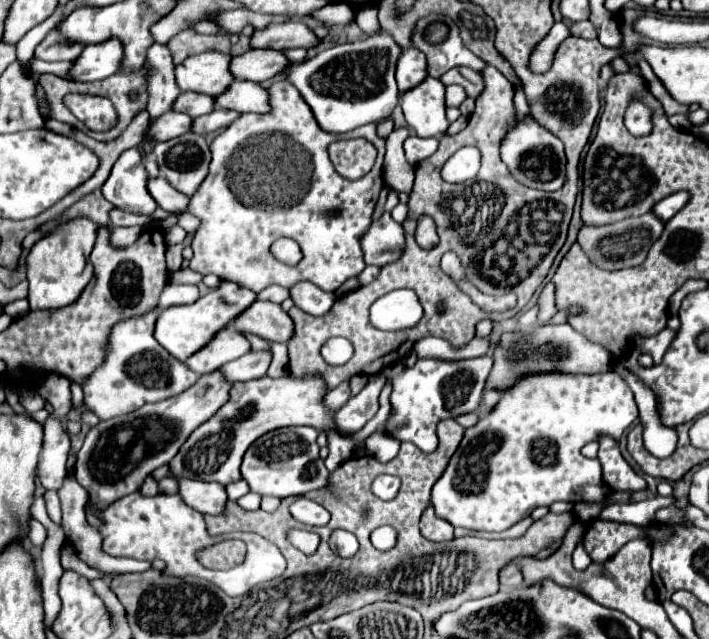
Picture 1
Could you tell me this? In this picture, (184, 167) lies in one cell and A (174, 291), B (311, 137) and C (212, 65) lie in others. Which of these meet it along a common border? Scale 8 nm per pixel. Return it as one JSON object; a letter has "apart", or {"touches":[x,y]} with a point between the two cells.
{"A":"apart","B":{"touches":[207,170]},"C":"apart"}

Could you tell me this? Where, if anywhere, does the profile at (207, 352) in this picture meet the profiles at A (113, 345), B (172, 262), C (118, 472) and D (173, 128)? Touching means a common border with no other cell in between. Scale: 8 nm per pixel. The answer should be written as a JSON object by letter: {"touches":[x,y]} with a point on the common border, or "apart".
{"A":{"touches":[190,369]},"B":"apart","C":{"touches":[208,373]},"D":"apart"}

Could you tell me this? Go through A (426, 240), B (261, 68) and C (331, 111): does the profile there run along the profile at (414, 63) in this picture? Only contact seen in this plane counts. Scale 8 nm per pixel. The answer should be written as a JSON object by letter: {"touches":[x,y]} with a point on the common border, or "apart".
{"A":"apart","B":"apart","C":{"touches":[395,70]}}

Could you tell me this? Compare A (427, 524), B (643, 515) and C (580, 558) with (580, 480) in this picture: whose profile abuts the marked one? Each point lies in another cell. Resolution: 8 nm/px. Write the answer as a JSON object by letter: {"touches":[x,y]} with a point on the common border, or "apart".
{"A":{"touches":[441,517]},"B":{"touches":[617,502]},"C":"apart"}

